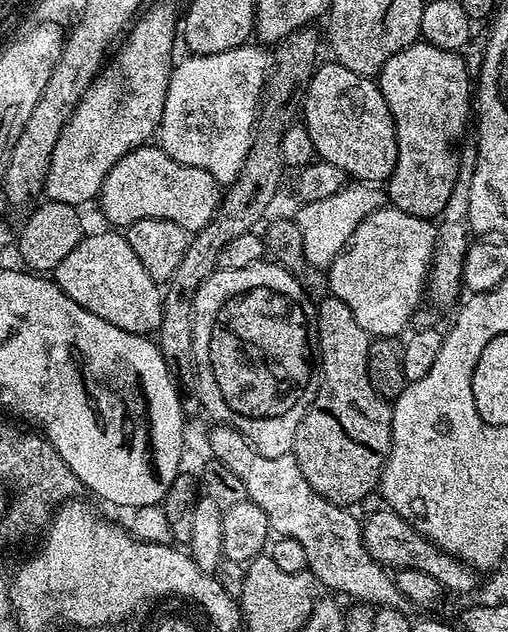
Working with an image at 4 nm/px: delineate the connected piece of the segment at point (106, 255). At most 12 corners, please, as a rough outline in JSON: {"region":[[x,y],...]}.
{"region":[[86,234],[51,273],[75,305],[152,336],[162,288],[124,234]]}

